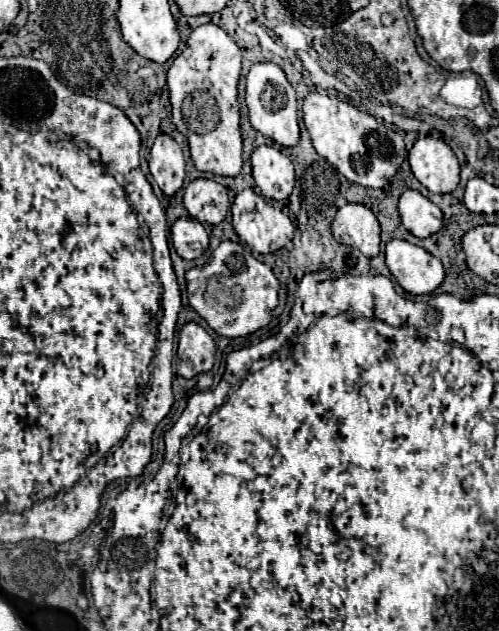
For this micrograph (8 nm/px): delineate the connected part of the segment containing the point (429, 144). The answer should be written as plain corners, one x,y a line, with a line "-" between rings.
433,135
417,139
409,151
413,175
431,193
451,193
459,185
459,161
453,149

